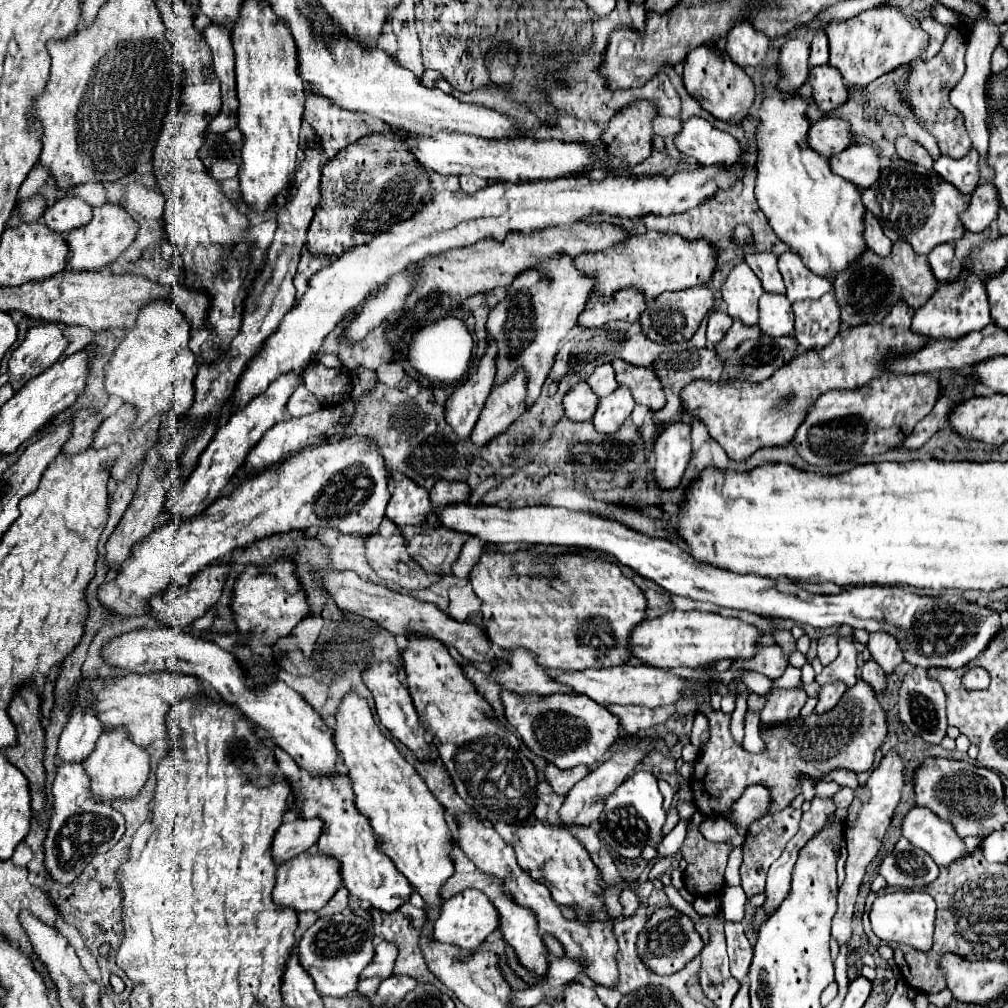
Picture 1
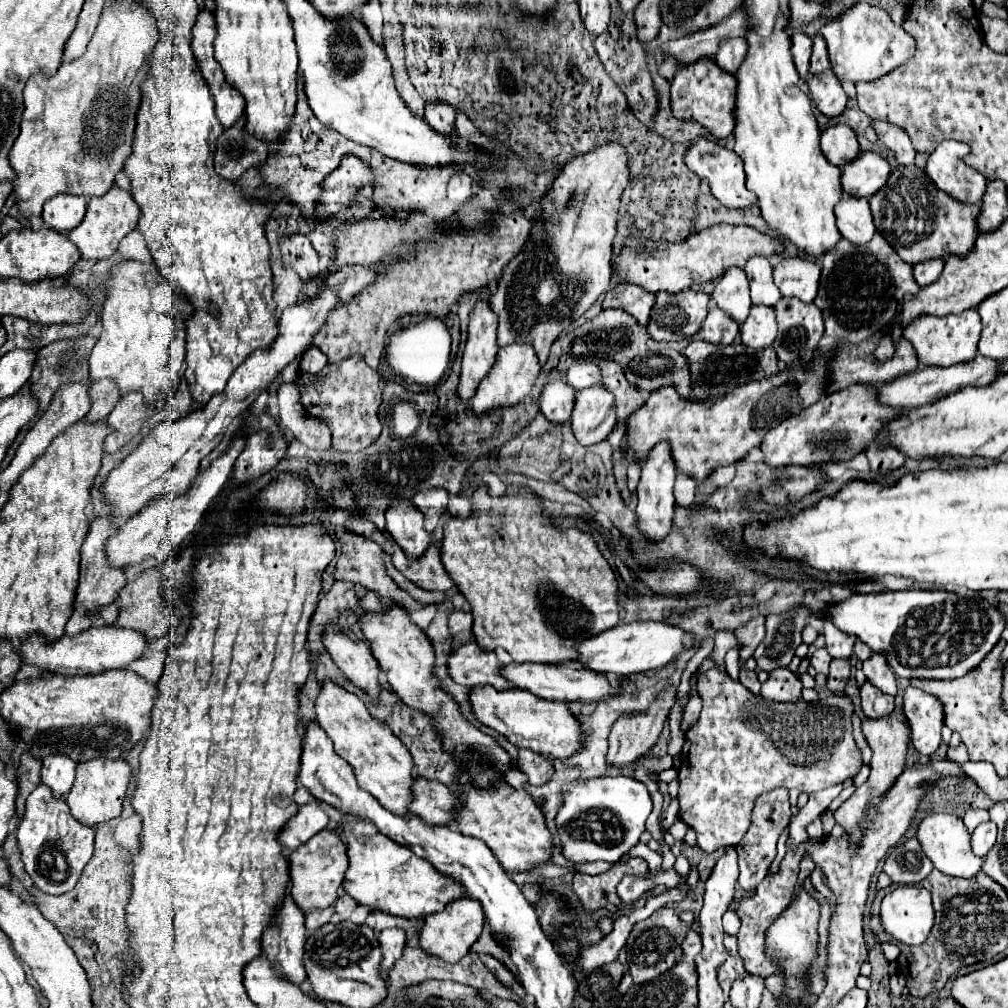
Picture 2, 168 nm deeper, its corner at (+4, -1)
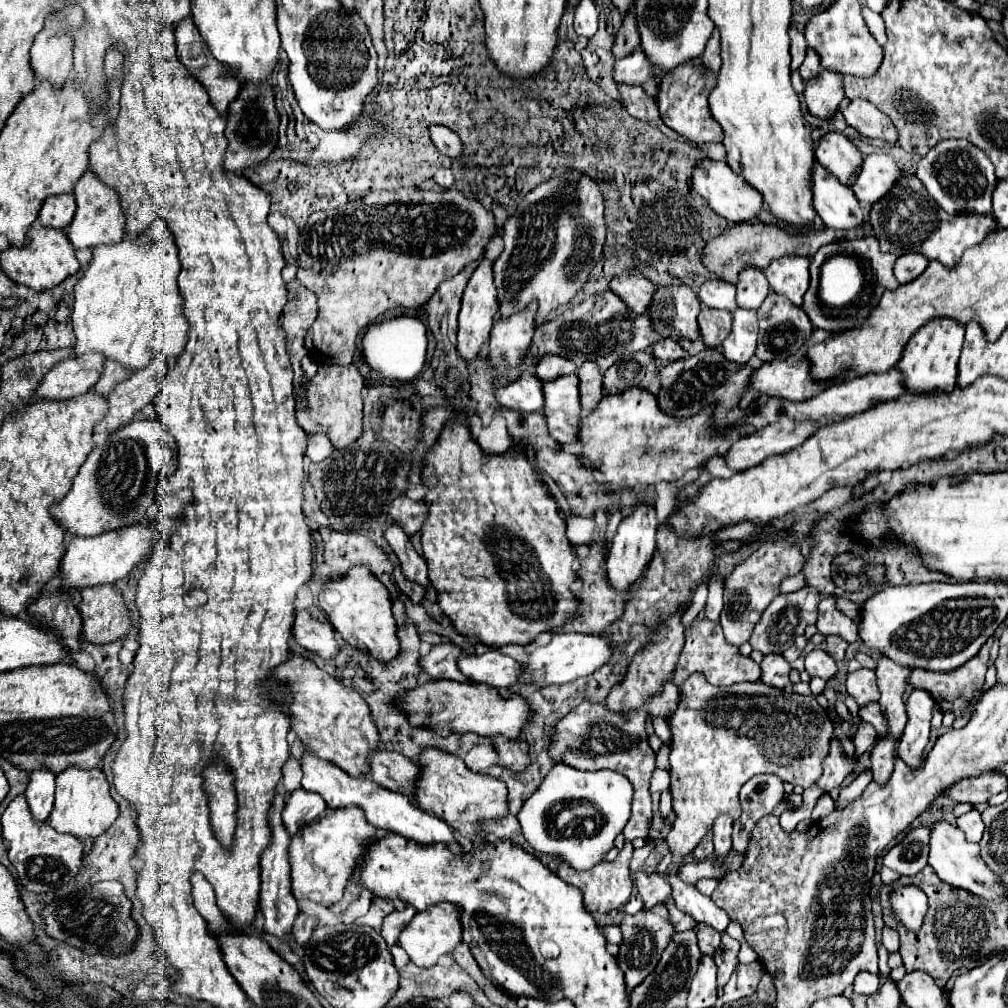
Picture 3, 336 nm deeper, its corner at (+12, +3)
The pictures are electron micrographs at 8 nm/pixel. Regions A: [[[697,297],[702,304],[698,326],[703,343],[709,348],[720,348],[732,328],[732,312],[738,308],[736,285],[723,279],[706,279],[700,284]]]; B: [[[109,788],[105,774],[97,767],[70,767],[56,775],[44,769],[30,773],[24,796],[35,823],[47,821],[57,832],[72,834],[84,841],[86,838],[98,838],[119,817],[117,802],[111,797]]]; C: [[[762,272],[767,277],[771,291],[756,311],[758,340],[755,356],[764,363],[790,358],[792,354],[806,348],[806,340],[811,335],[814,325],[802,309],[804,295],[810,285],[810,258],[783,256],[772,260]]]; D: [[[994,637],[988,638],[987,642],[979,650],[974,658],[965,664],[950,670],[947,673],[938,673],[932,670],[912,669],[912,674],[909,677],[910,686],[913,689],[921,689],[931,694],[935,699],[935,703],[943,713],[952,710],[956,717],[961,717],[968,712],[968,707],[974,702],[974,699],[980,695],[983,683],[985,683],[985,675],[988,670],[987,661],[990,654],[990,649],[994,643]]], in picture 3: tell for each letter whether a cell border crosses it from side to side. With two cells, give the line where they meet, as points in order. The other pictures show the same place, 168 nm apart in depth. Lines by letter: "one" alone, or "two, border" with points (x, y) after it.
A: two, border (702, 305), (725, 309), (731, 312)
B: two, border (56, 775), (54, 777), (53, 805), (46, 820)
C: two, border (771, 290), (780, 293), (794, 305), (801, 307)
D: one

